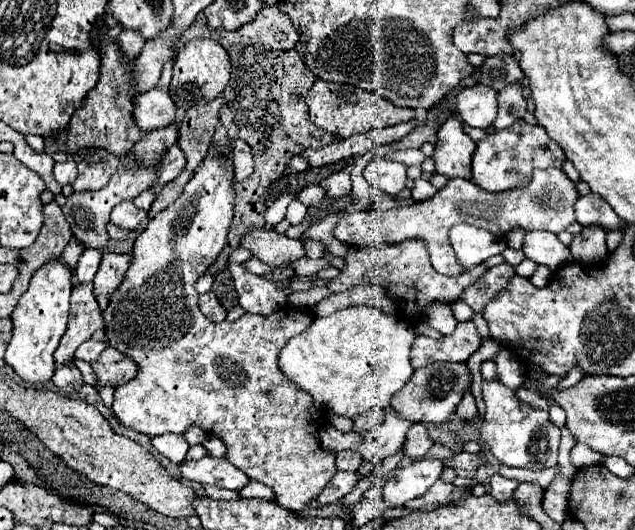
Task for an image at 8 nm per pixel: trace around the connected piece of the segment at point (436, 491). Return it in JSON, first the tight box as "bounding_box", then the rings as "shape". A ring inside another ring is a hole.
{"bounding_box":[405,477,471,511],"shape":[[[439,477],[435,481],[435,485],[425,495],[421,495],[421,497],[417,497],[413,501],[407,501],[405,507],[411,509],[411,511],[419,511],[425,505],[449,505],[451,501],[455,505],[461,505],[467,497],[471,497],[471,489],[455,485],[455,483],[449,483],[449,481],[443,481]]]}

